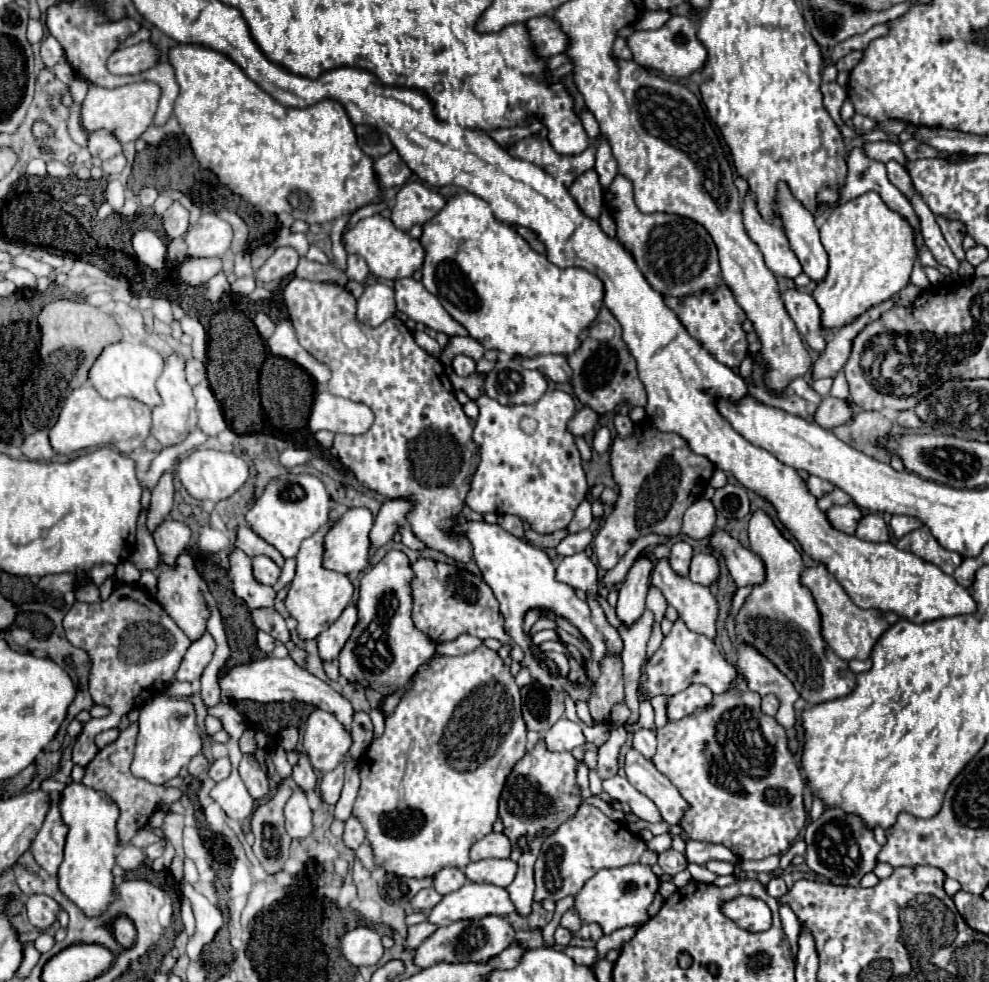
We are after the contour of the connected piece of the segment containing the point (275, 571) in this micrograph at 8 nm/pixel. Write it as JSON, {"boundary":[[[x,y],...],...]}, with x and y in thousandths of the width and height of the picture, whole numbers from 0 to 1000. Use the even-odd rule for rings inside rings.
{"boundary":[[[261,565],[255,569],[255,579],[257,579],[257,588],[261,594],[265,596],[277,596],[283,588],[283,577],[267,565]]]}

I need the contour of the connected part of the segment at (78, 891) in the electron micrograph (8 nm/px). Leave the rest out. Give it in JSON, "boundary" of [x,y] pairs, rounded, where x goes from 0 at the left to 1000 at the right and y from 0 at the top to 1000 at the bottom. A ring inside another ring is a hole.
{"boundary":[[[83,797],[67,799],[65,805],[61,808],[59,822],[63,838],[69,842],[65,877],[59,887],[61,905],[89,934],[101,932],[115,915],[115,893],[111,887],[117,881],[115,869],[119,865],[119,848],[117,848],[119,822],[115,820],[115,816],[111,816],[111,812],[107,812],[107,808],[91,803]]]}

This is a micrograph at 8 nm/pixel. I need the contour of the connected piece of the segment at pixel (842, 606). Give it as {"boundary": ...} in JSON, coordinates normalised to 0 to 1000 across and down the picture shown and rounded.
{"boundary":[[[831,573],[825,575],[825,577],[813,579],[811,586],[809,586],[809,594],[813,598],[817,598],[823,606],[823,612],[825,612],[825,618],[827,618],[827,624],[829,624],[829,636],[831,636],[833,653],[853,673],[878,671],[884,655],[888,653],[888,649],[908,632],[906,624],[866,618],[861,614],[861,610],[855,606],[855,602],[849,598],[849,594],[843,592],[841,584]]]}

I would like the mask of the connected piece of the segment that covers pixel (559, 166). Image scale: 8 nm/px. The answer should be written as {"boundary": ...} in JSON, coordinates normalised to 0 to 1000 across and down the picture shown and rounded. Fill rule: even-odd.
{"boundary":[[[536,137],[532,142],[522,144],[514,150],[514,156],[518,160],[528,160],[530,164],[536,164],[544,170],[548,170],[552,176],[568,184],[572,190],[578,188],[578,184],[590,176],[593,172],[601,170],[601,150],[597,148],[586,158],[564,158],[554,142],[546,142],[546,137]]]}

